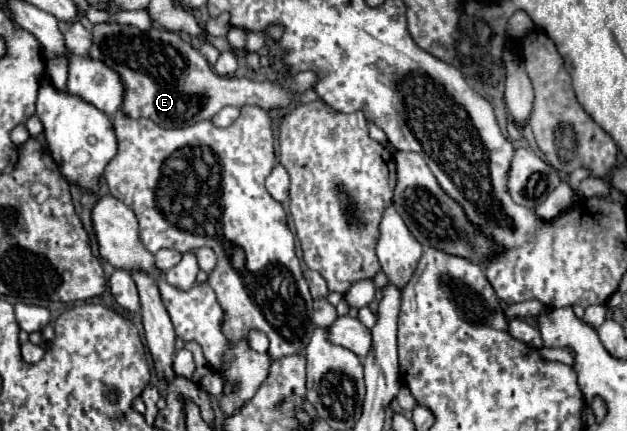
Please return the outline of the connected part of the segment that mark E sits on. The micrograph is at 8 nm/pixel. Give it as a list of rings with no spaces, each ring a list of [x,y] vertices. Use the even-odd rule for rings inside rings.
[[[94,24],[90,34],[92,46],[86,56],[104,62],[120,76],[124,84],[122,112],[128,118],[148,118],[162,128],[184,128],[202,120],[210,120],[224,106],[240,108],[252,104],[264,110],[286,108],[294,104],[294,92],[312,88],[316,80],[312,72],[292,74],[290,78],[278,78],[274,82],[218,76],[210,70],[208,60],[196,48],[192,48],[190,42],[186,42],[176,32],[168,32],[156,26],[140,34],[140,28],[130,24]]]

